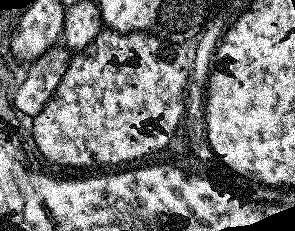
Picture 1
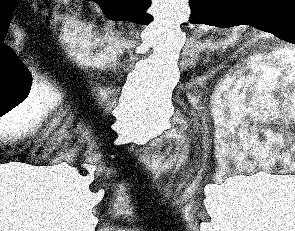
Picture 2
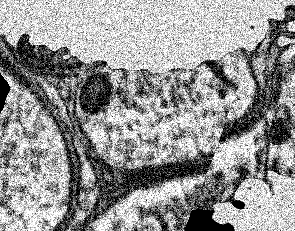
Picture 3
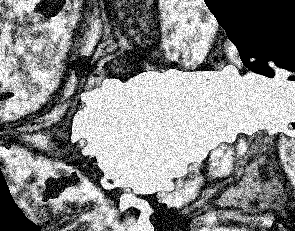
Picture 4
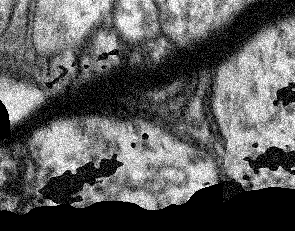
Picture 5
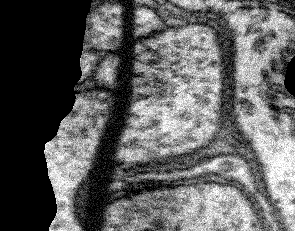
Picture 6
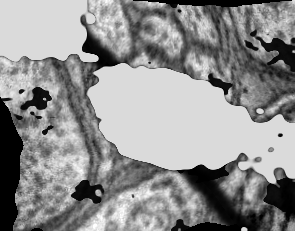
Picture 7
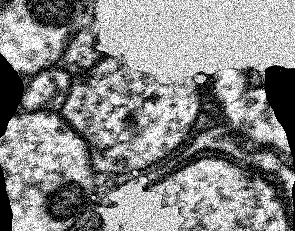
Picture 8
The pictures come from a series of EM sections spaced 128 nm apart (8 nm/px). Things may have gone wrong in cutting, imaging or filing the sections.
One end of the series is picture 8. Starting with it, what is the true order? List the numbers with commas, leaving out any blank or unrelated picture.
8, 5, 2, 6, 1, 4, 7, 3

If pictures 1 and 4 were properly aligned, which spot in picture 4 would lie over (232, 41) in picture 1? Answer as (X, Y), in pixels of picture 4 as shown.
(73, 15)

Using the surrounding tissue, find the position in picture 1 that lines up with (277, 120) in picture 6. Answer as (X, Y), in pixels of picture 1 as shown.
(157, 204)

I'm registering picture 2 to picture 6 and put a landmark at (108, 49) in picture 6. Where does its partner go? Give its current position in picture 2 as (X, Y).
(102, 212)

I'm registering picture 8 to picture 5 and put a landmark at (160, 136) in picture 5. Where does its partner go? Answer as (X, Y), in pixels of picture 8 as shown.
(226, 110)

